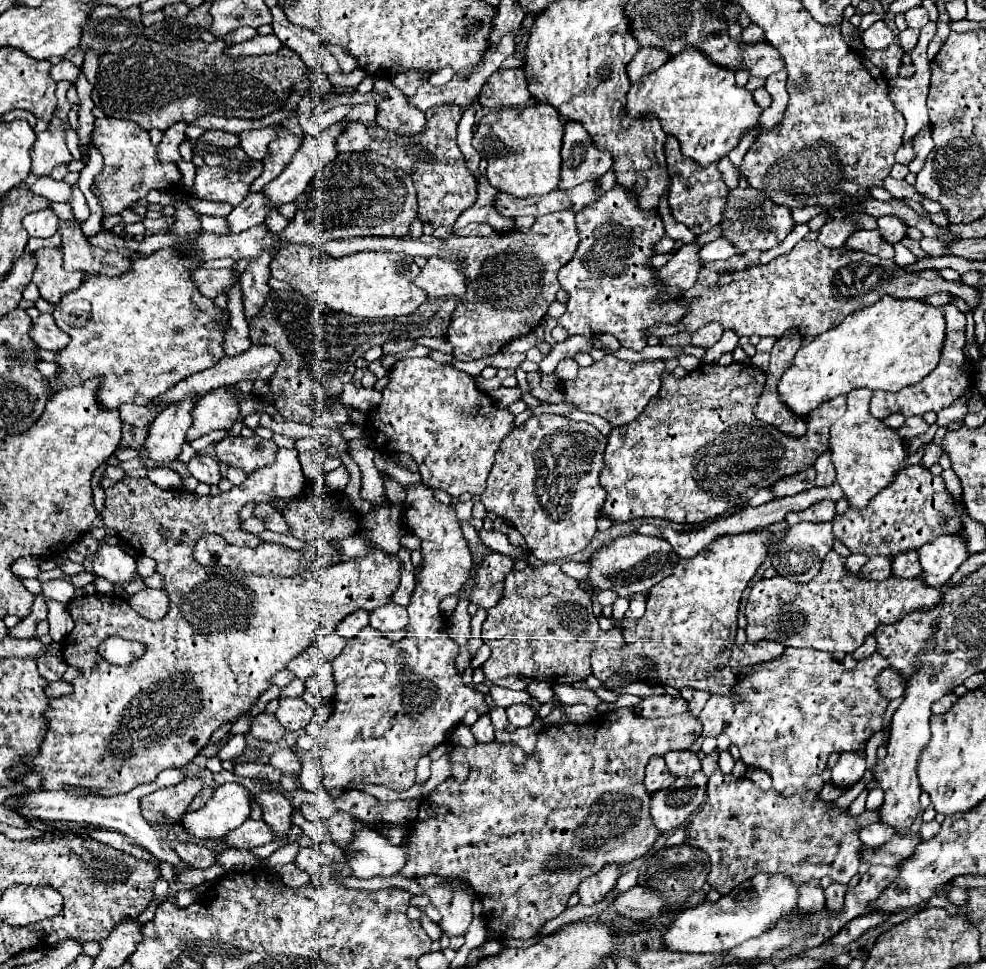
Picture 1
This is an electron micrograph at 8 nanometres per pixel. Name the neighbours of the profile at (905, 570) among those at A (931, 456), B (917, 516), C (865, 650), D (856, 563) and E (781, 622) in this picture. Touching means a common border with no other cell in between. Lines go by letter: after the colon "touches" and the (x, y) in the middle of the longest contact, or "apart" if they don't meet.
A: apart
B: touches (904, 552)
C: apart
D: apart
E: touches (903, 578)

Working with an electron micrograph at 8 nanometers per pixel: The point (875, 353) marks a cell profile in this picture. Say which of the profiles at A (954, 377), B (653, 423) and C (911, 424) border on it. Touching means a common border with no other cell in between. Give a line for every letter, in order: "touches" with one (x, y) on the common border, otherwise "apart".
A: touches (932, 369)
B: touches (823, 402)
C: apart

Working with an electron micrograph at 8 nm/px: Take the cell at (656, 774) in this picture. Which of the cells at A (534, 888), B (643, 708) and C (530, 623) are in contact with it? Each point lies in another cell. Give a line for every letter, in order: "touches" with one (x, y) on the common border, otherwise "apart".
A: touches (644, 773)
B: apart
C: apart

